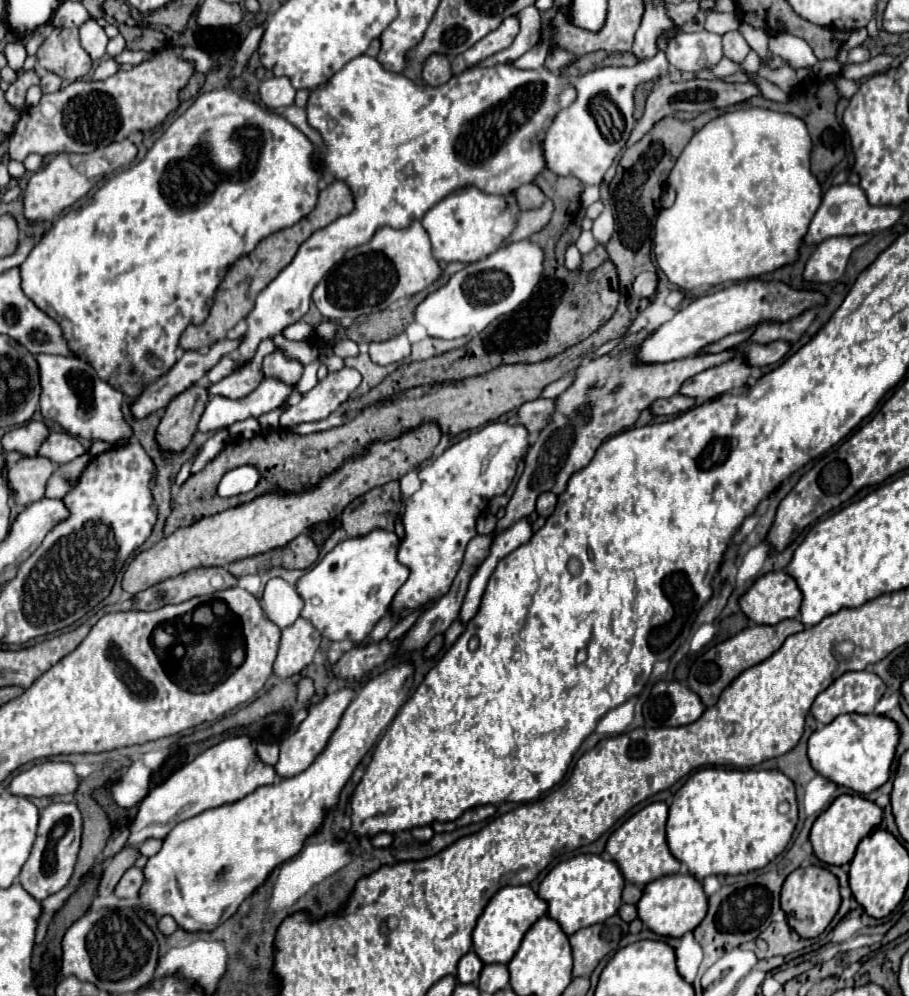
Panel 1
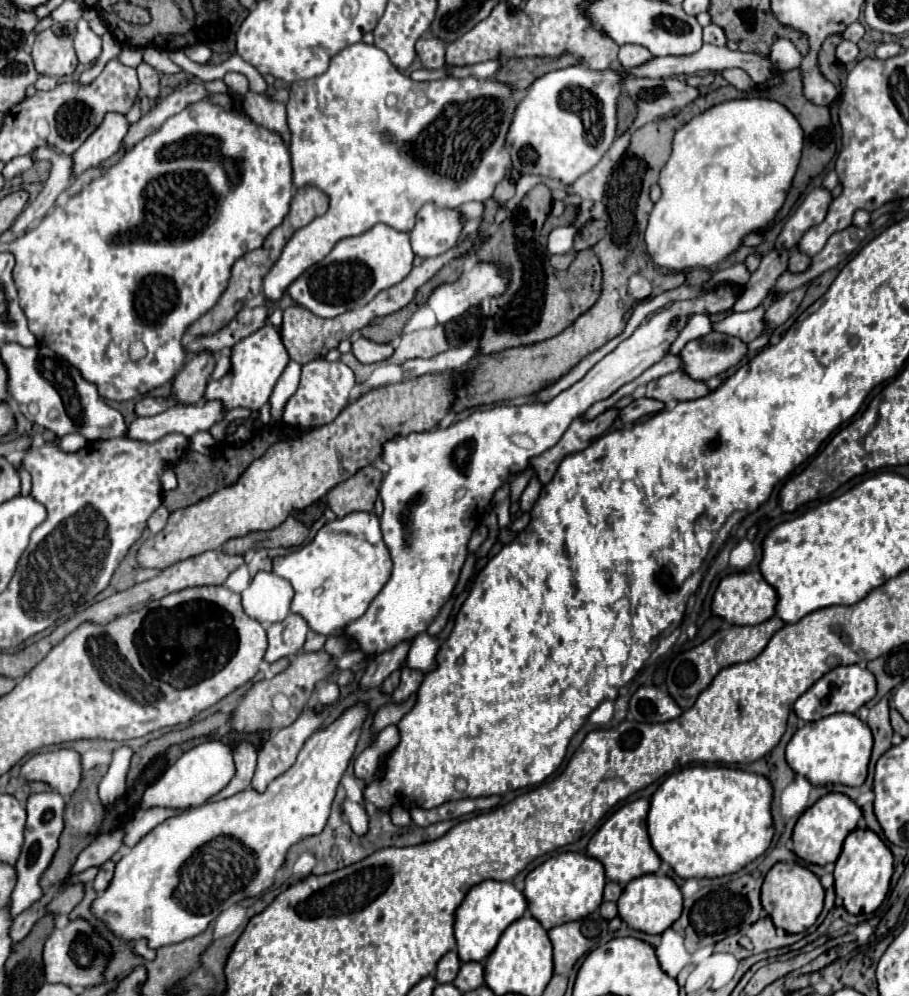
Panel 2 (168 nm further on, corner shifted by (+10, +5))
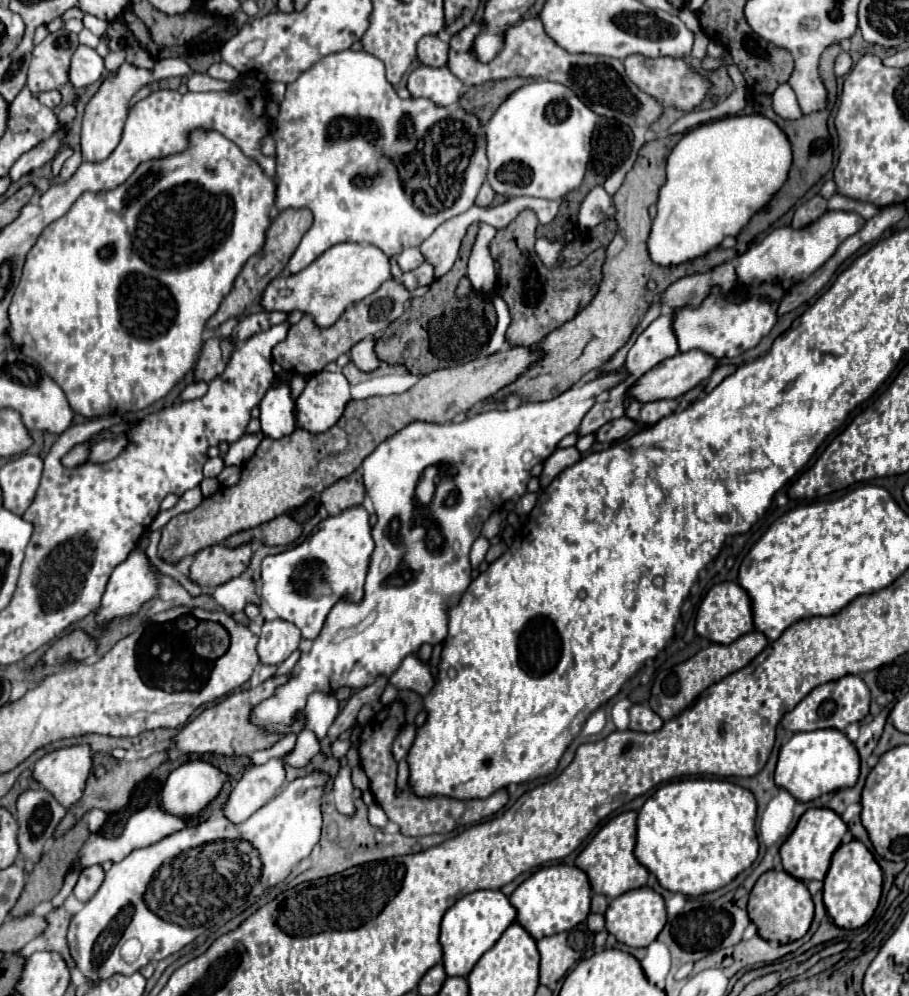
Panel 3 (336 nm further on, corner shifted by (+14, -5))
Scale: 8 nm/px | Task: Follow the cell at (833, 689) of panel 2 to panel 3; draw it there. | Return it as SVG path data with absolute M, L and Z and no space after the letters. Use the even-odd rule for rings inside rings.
M845 675L837 681L829 681L823 683L819 687L815 687L793 711L789 711L783 717L783 727L785 731L815 731L815 729L825 729L825 727L833 727L843 731L849 723L861 721L867 713L869 713L869 689L865 685L865 681L857 675Z

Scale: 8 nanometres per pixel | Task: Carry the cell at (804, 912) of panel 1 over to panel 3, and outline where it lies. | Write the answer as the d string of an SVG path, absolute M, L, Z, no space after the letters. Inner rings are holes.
M767 871L755 883L749 897L749 917L757 925L759 935L767 941L791 943L801 939L813 921L813 899L803 881L791 877L785 871Z

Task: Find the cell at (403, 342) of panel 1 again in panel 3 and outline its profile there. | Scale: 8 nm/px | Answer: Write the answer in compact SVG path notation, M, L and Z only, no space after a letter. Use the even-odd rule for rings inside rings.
M365 337L363 341L359 341L351 349L351 361L355 363L357 369L367 371L367 373L369 371L375 371L381 365L381 361L373 353L373 341L375 341L375 337Z

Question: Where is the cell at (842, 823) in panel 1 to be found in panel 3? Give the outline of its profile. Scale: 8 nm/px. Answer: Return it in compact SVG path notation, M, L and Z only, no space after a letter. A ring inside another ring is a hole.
M811 807L803 813L803 817L799 819L797 827L793 829L793 833L787 837L787 841L781 845L781 861L783 867L789 875L797 877L797 879L825 879L829 865L831 865L831 857L835 853L835 849L841 845L843 835L847 833L847 823L831 809L819 809L819 807Z

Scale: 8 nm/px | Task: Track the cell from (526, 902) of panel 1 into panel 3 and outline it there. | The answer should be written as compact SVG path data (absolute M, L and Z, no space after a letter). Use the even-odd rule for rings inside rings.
M473 891L465 897L461 897L453 907L447 909L443 923L441 923L441 945L443 945L443 967L449 977L455 975L469 975L475 963L481 959L485 951L489 951L497 939L503 935L503 931L515 923L517 911L511 905L511 901L501 891Z

